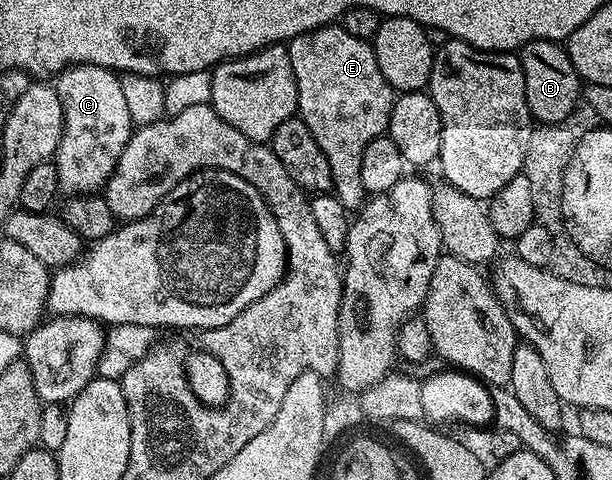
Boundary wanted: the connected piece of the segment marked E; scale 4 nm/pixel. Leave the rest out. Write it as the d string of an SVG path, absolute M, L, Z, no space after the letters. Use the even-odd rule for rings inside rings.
M337 23L300 34L289 41L288 47L298 87L297 115L316 138L316 146L324 150L324 158L328 158L332 195L348 213L357 213L368 199L360 171L364 150L368 142L387 135L396 99L394 87L380 74L373 43L348 34Z

